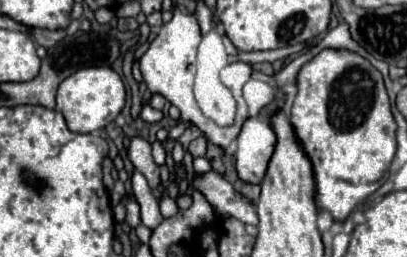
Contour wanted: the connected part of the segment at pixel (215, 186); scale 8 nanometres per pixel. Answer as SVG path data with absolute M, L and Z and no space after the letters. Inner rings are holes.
M217 171L195 173L191 185L195 191L199 191L209 201L209 205L217 213L235 217L249 225L257 225L255 205L251 205L247 199L243 199L239 193L235 193L233 185L227 183Z

